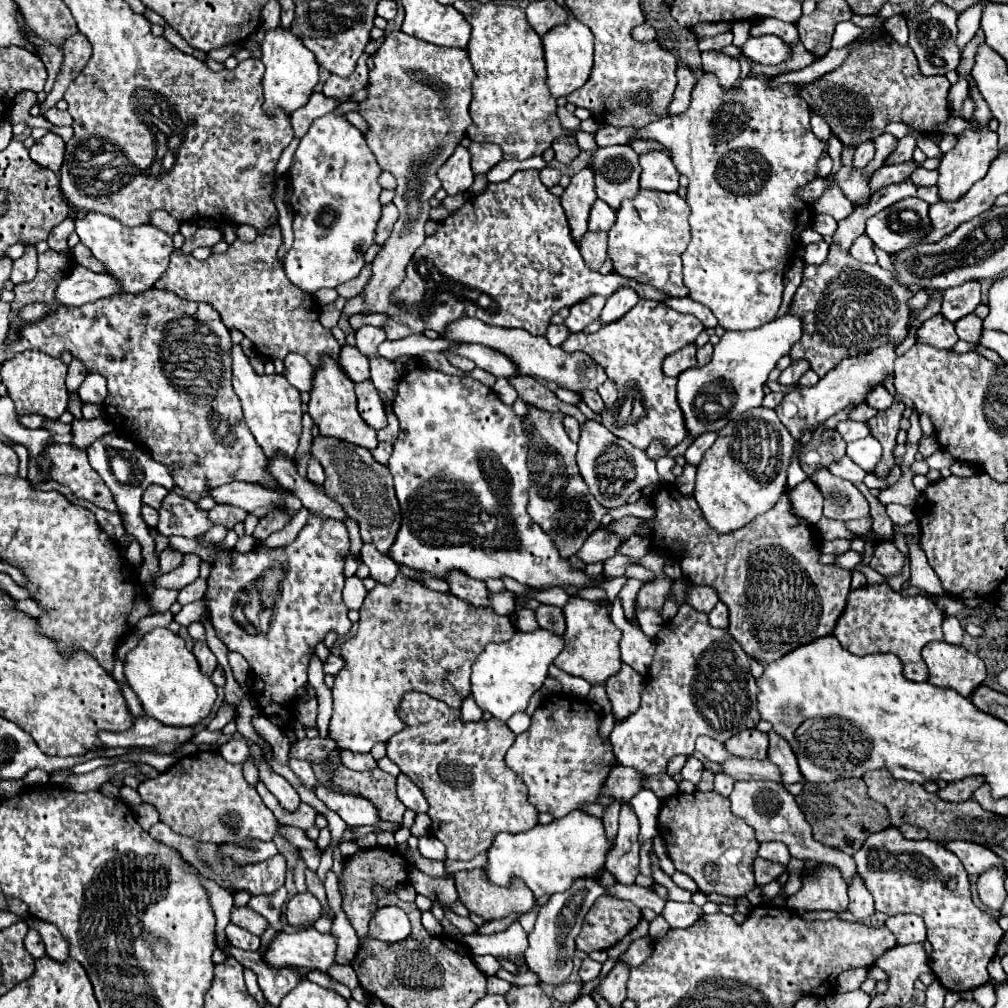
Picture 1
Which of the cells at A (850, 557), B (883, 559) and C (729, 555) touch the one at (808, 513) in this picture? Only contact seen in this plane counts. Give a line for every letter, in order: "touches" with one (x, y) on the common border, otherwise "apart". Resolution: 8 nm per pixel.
A: apart
B: apart
C: touches (797, 513)

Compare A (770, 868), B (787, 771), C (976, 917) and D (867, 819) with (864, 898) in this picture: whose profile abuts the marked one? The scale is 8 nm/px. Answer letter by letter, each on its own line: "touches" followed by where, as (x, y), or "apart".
A: apart
B: apart
C: touches (868, 888)
D: apart

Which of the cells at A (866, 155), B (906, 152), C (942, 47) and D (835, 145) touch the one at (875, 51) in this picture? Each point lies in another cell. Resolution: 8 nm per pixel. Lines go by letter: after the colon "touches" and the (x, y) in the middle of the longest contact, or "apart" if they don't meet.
A: touches (863, 141)
B: touches (917, 128)
C: touches (918, 64)
D: touches (838, 137)

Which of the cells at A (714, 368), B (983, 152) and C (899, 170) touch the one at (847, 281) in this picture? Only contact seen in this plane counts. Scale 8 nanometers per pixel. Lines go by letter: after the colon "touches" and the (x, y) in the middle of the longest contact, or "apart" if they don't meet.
A: touches (801, 329)
B: touches (938, 192)
C: touches (890, 183)

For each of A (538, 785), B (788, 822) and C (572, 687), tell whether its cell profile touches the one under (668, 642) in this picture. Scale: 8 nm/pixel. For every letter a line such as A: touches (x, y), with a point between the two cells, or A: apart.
A: touches (613, 751)
B: apart
C: apart

